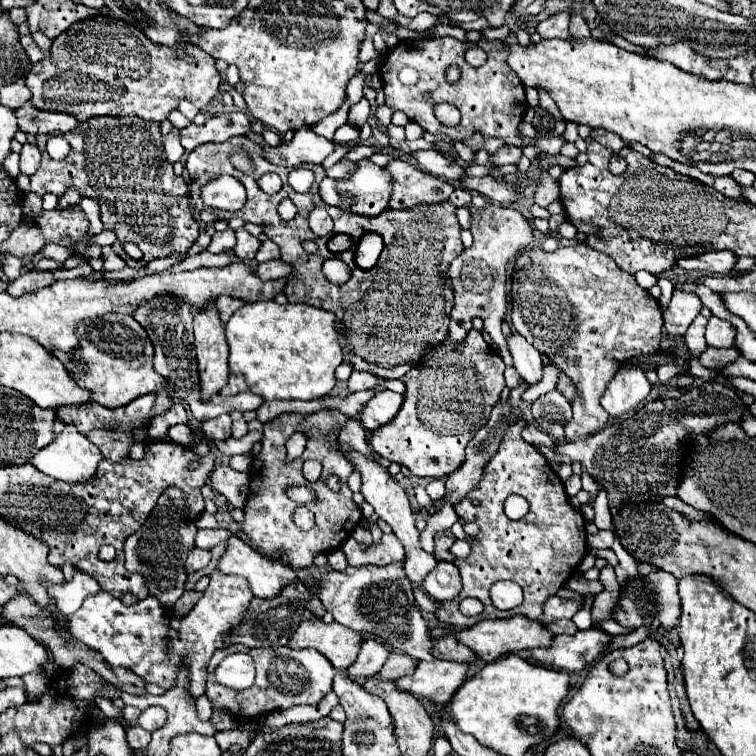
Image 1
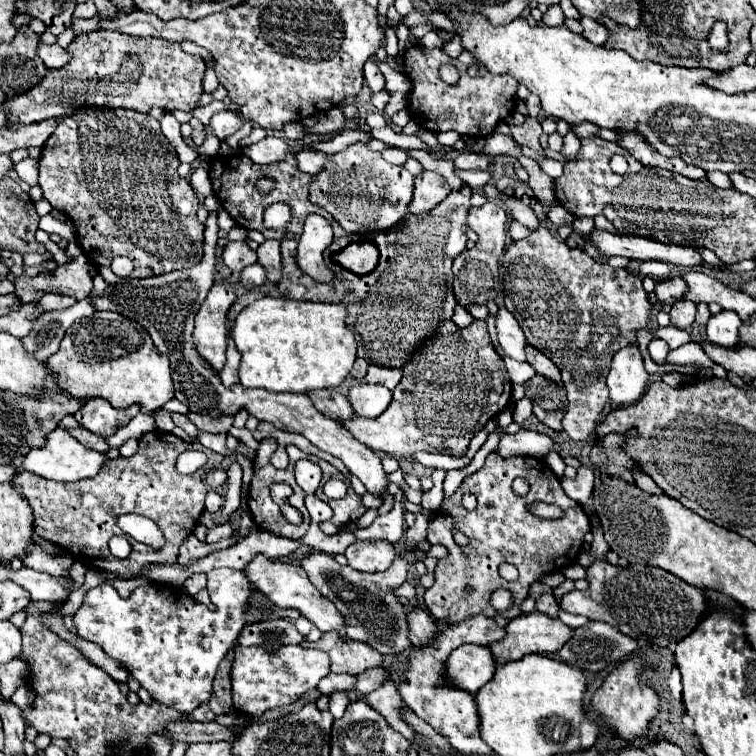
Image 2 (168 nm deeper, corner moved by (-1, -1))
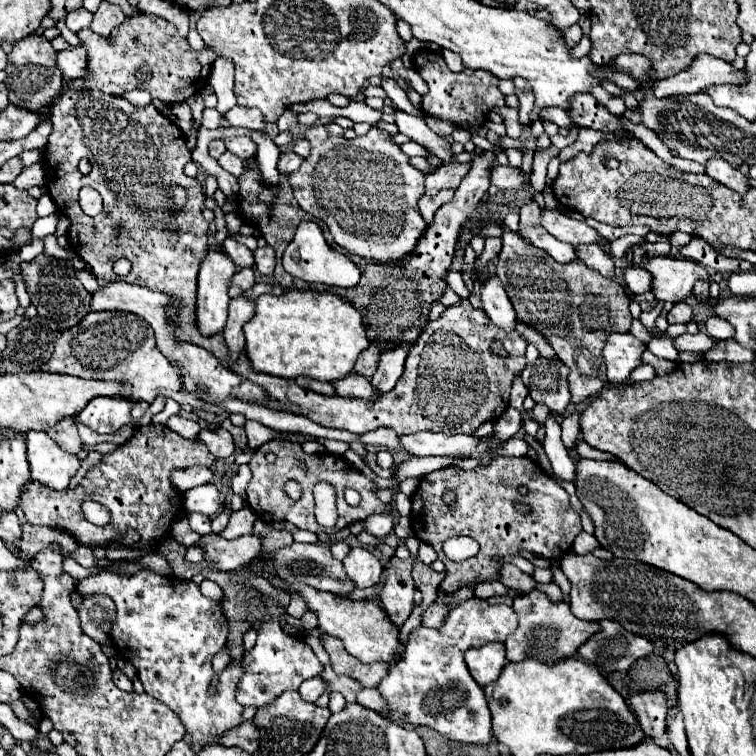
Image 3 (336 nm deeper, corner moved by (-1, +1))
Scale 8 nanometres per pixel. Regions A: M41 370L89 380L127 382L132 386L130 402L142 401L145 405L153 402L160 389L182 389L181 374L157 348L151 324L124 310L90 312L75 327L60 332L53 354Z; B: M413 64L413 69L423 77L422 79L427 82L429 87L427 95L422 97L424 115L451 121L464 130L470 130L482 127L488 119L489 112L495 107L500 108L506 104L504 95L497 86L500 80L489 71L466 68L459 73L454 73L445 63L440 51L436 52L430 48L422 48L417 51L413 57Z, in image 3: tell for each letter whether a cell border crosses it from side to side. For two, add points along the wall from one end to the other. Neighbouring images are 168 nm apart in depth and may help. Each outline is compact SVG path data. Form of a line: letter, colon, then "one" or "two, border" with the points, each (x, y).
A: one
B: one

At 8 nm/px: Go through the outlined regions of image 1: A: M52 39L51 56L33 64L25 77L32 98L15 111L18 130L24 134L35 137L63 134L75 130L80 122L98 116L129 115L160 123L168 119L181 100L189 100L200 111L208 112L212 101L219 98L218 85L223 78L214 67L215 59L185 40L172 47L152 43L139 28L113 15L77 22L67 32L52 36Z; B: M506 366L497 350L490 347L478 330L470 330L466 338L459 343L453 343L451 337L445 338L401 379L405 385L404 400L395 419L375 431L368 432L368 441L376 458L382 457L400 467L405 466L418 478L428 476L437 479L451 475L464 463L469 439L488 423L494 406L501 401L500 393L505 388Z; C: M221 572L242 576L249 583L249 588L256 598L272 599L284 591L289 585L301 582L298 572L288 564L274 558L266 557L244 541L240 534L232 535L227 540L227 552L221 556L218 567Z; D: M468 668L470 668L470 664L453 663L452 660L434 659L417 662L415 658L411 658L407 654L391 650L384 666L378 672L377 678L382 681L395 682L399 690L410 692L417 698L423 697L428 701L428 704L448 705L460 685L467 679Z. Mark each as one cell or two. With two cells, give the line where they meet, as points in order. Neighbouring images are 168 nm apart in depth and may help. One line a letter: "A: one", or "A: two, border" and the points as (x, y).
A: two, border (31, 101), (39, 109), (60, 111), (73, 115), (79, 122)
B: one
C: one
D: two, border (418, 662), (412, 673), (400, 677), (395, 682)

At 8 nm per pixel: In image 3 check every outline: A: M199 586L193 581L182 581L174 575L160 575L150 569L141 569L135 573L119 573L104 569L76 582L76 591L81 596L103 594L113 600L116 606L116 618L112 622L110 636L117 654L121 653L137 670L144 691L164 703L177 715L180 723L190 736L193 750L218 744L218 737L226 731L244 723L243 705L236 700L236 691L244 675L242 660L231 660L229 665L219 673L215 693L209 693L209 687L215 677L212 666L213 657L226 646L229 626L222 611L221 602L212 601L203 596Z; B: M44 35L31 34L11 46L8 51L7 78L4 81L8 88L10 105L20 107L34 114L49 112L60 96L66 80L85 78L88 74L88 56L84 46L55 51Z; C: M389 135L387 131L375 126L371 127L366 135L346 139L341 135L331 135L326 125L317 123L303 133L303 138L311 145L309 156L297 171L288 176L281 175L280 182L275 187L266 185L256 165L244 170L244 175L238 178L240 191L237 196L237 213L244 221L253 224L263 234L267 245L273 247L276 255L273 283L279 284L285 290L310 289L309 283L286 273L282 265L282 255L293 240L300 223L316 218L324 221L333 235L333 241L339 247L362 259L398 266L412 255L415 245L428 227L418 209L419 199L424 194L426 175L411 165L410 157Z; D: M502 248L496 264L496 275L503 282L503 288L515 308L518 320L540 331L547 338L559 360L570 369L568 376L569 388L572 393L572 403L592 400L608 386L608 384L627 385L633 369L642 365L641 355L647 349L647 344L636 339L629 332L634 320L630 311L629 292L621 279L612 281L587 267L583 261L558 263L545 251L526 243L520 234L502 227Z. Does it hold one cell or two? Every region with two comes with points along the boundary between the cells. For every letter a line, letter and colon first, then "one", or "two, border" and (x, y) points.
A: one
B: two, border (58, 52), (56, 55), (56, 65), (65, 80)
C: two, border (288, 176), (287, 180), (296, 203), (314, 219)
D: two, border (628, 332), (612, 330), (606, 336), (604, 345), (601, 348), (601, 358), (609, 382)

